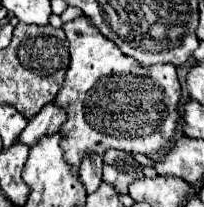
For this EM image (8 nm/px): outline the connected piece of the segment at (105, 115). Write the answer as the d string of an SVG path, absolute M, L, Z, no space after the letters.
M79 18L63 26L69 40L69 70L53 104L65 110L67 120L59 134L65 160L71 172L79 176L81 162L89 154L103 156L105 150L133 150L149 158L165 154L173 146L173 136L179 122L181 84L173 64L141 66L125 56L111 40L105 40L89 24L89 18Z

